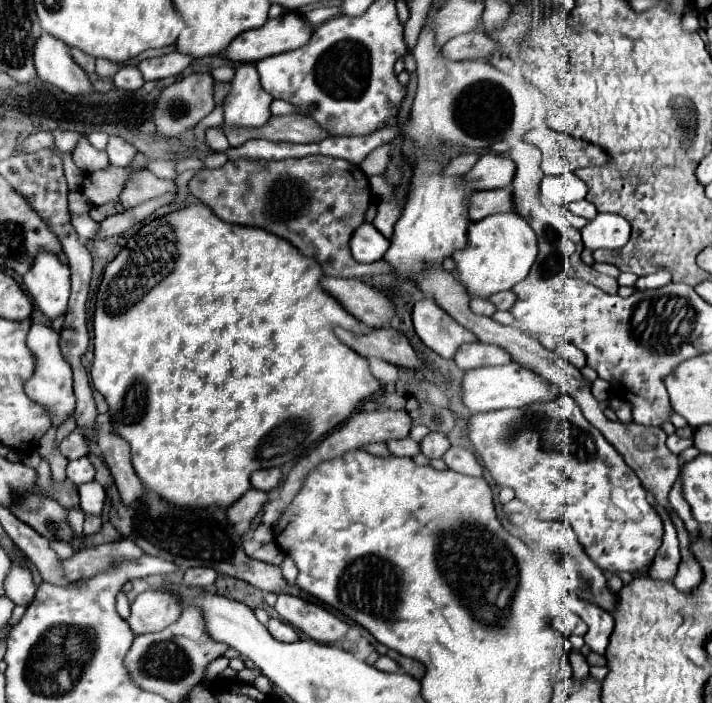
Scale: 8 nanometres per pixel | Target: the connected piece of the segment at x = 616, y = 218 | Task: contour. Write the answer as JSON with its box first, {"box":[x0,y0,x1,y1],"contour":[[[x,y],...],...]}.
{"box":[581,214,631,250],"contour":[[[597,214],[581,230],[583,244],[589,250],[621,248],[631,236],[631,224],[619,214]]]}

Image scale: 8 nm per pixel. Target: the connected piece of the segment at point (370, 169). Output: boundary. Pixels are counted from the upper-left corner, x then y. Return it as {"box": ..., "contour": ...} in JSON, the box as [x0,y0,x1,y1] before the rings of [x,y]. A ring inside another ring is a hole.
{"box":[359,144,391,176],"contour":[[[383,144],[383,146],[375,148],[359,166],[367,176],[383,174],[389,164],[389,156],[391,156],[391,144]]]}

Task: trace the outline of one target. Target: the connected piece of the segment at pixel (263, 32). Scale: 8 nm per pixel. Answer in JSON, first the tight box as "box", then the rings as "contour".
{"box":[223,12,313,62],"contour":[[[287,12],[283,18],[275,18],[269,20],[265,26],[257,28],[257,30],[247,30],[243,34],[239,34],[225,50],[223,54],[233,60],[233,62],[259,62],[265,56],[275,56],[281,52],[289,52],[289,50],[297,50],[299,46],[305,46],[309,42],[313,34],[313,26],[299,14],[299,12]]]}

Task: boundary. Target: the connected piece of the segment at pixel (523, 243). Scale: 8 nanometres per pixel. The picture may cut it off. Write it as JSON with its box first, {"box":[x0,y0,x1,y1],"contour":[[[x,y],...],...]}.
{"box":[453,210,537,298],"contour":[[[515,210],[507,214],[491,214],[479,222],[471,222],[467,238],[467,248],[455,252],[453,260],[457,264],[461,284],[477,298],[487,298],[491,294],[511,290],[517,282],[527,278],[537,256],[535,232],[531,230],[529,222]]]}

